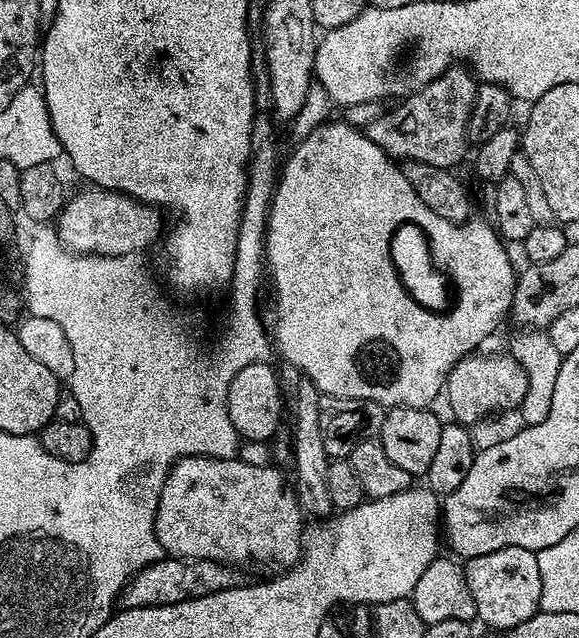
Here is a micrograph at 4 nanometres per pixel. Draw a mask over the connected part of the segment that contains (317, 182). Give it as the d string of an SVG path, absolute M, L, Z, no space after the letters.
M343 120L325 121L323 124L317 124L307 131L308 135L297 144L292 150L292 155L287 155L286 161L283 163L282 169L278 174L278 181L275 190L272 192L272 200L268 204L267 225L264 231L264 256L267 265L272 270L272 282L276 285L276 334L274 330L274 346L286 361L292 366L297 366L303 377L310 379L314 385L318 387L321 395L329 394L330 396L346 396L347 398L369 398L380 403L385 408L393 406L413 406L414 408L428 408L433 405L432 401L436 397L441 397L442 389L448 381L450 372L454 368L454 364L458 364L464 358L469 357L473 353L472 350L479 342L484 342L496 330L496 325L503 318L509 317L512 309L512 297L514 296L514 288L516 287L516 279L518 277L517 267L512 267L512 258L508 255L509 247L503 238L500 237L495 225L491 221L475 222L469 220L463 224L457 224L446 220L442 216L438 216L426 206L414 192L414 188L410 188L410 180L406 180L403 169L388 157L388 153L382 148L378 148L378 144L374 144L368 139L367 133L361 132L357 127L349 126Z

